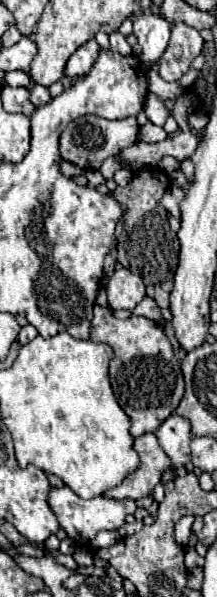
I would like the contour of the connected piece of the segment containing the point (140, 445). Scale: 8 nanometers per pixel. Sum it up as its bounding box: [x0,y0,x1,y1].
[105,433,171,499]

